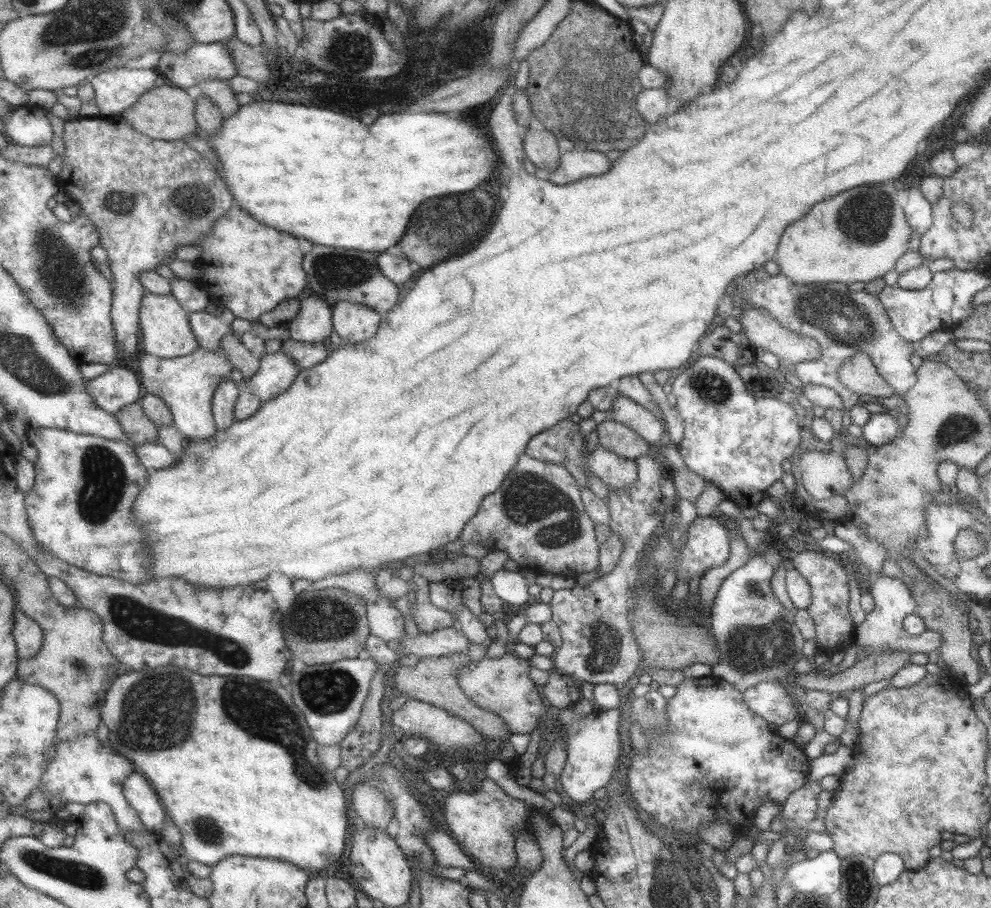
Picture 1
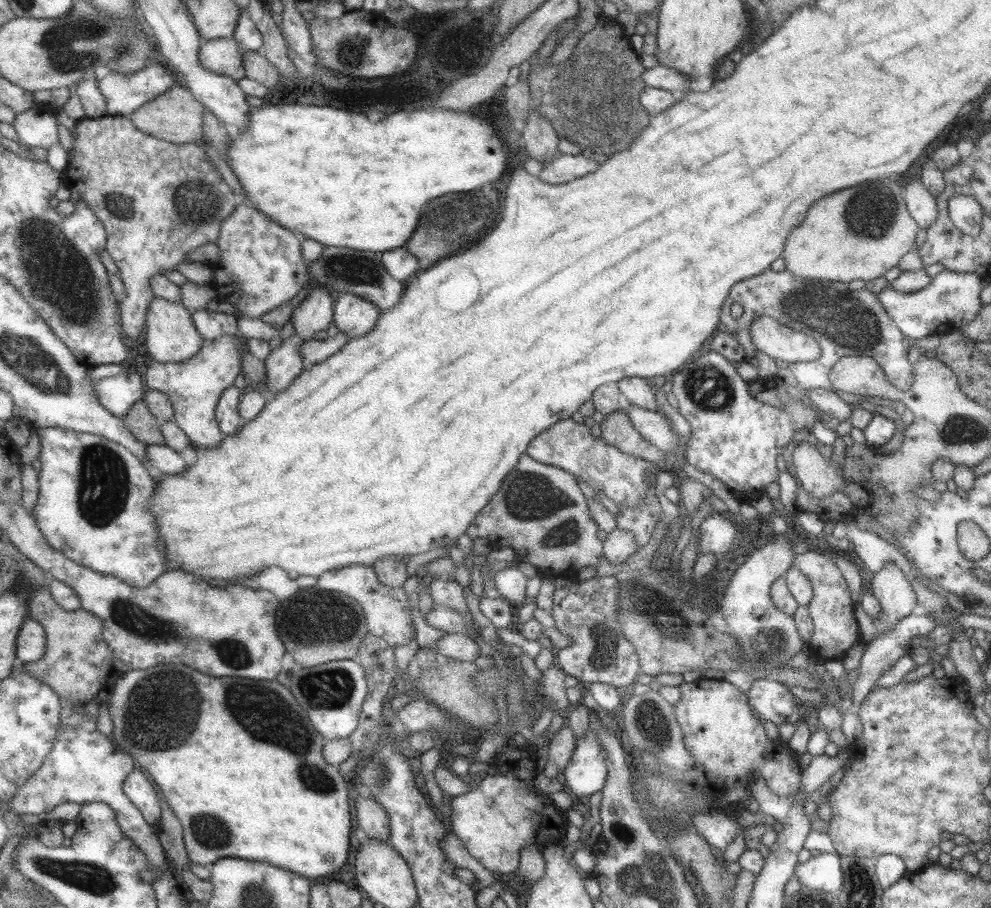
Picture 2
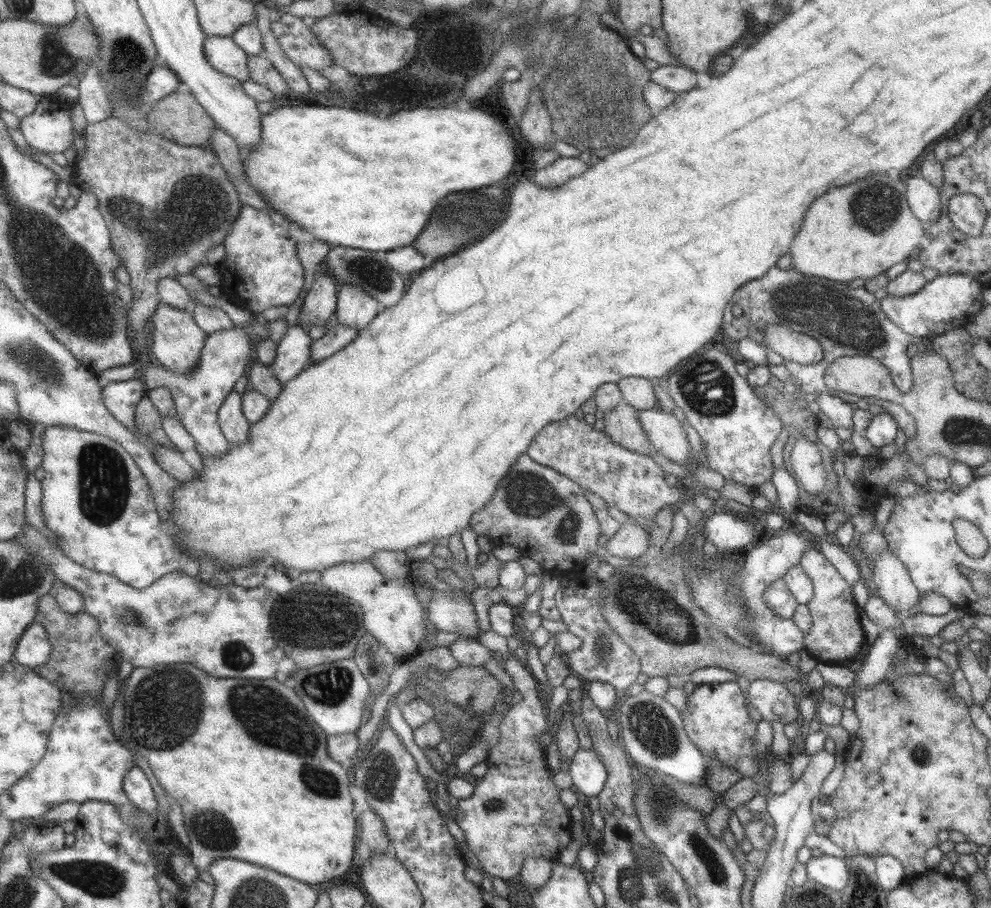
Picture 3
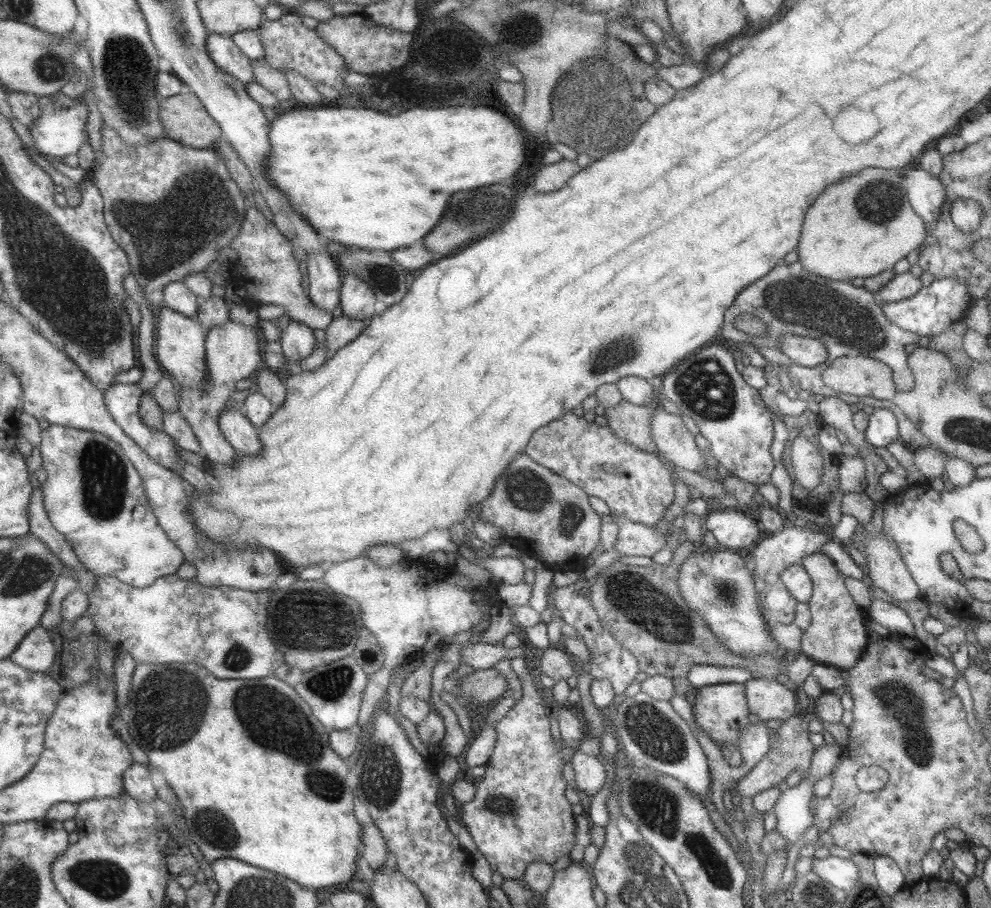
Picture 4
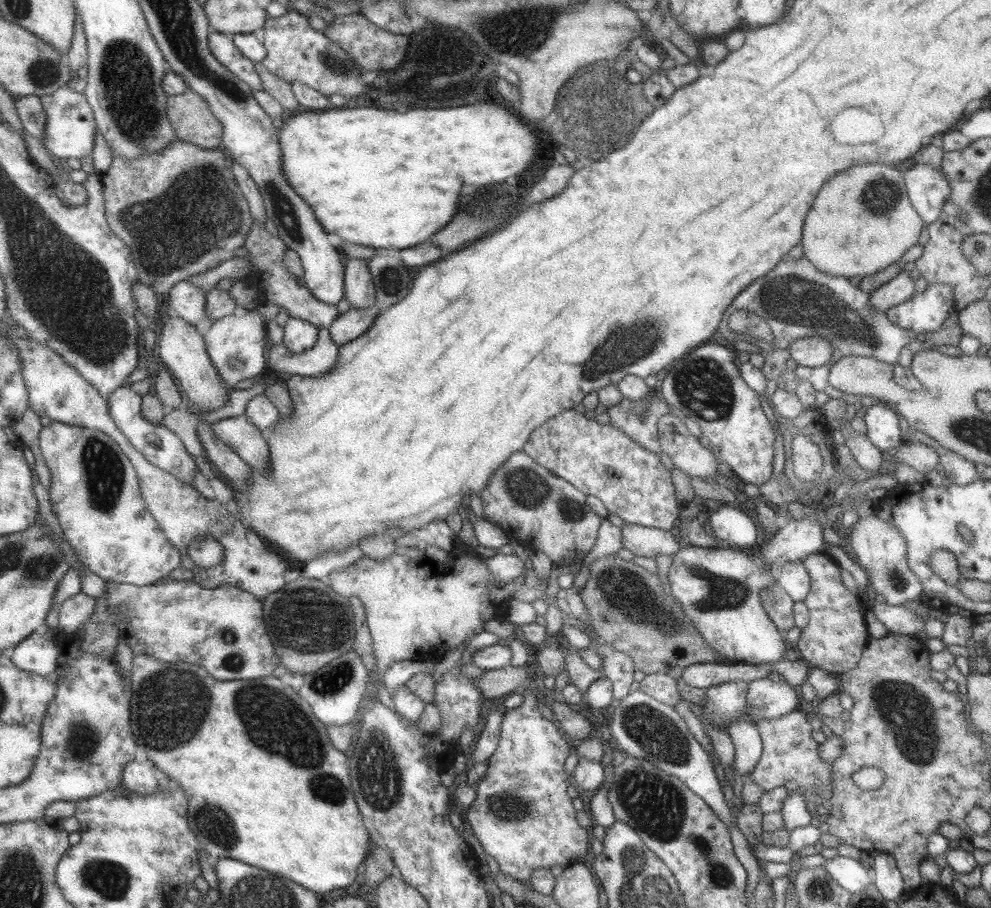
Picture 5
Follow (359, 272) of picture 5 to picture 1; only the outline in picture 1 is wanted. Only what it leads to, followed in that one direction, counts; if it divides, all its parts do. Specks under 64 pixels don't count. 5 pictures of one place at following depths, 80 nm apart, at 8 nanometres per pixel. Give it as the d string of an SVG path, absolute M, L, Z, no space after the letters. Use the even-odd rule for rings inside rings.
M341 300L332 306L332 331L342 344L365 343L375 335L381 316L378 312L363 306Z

